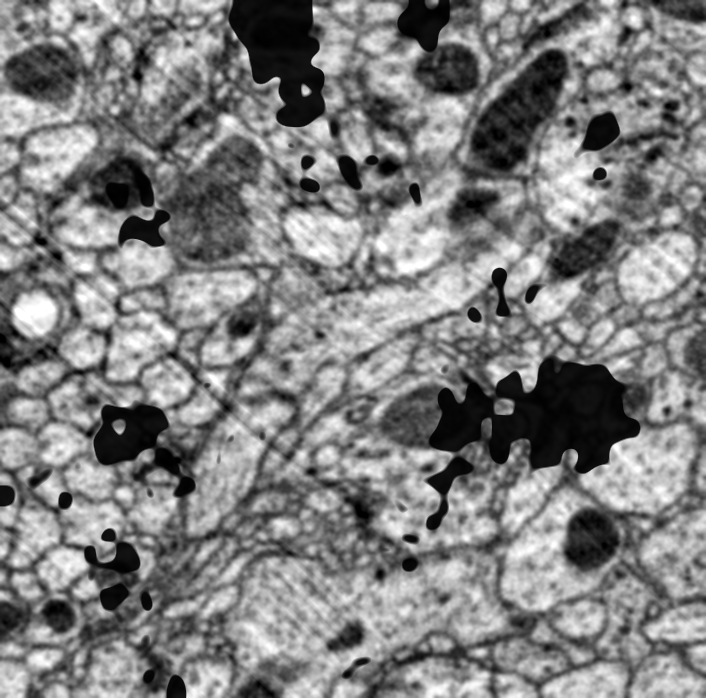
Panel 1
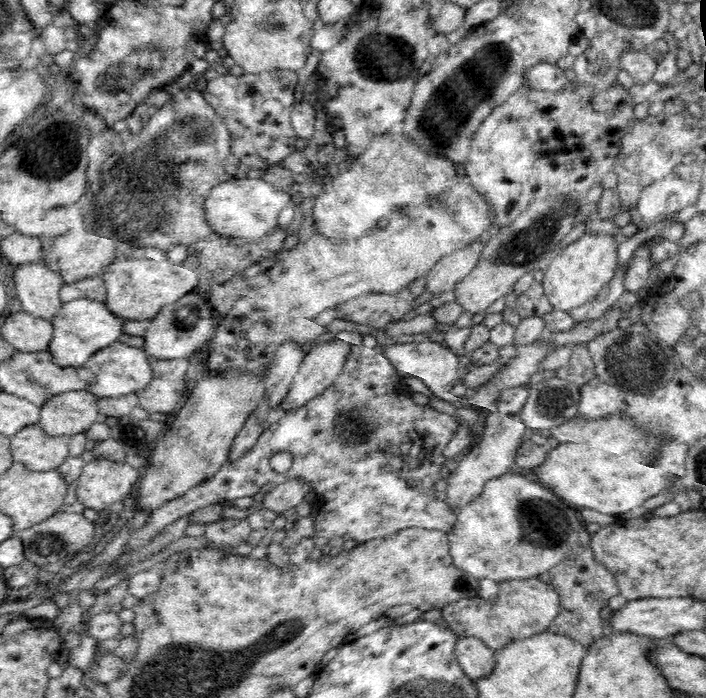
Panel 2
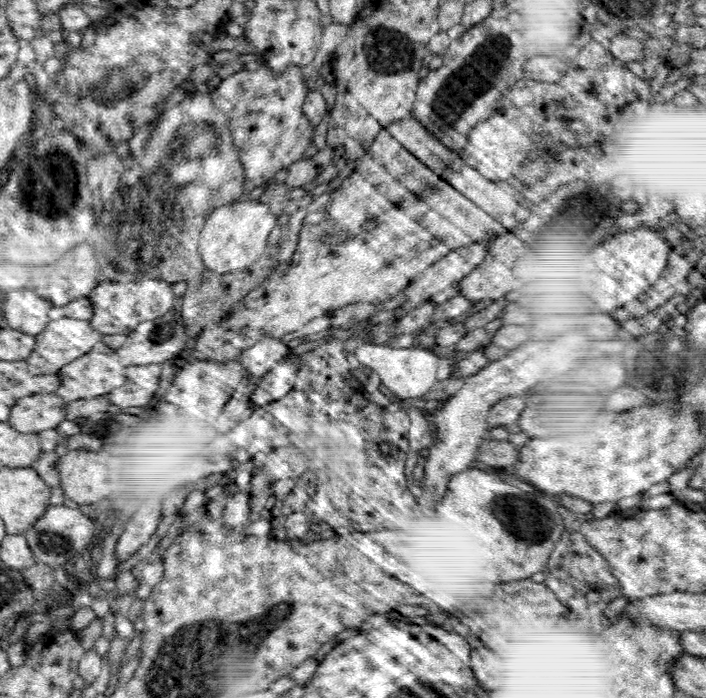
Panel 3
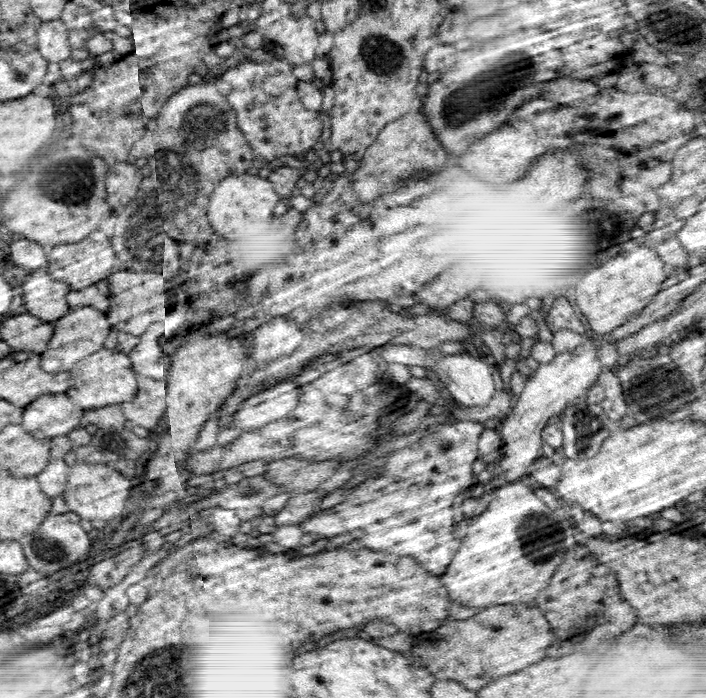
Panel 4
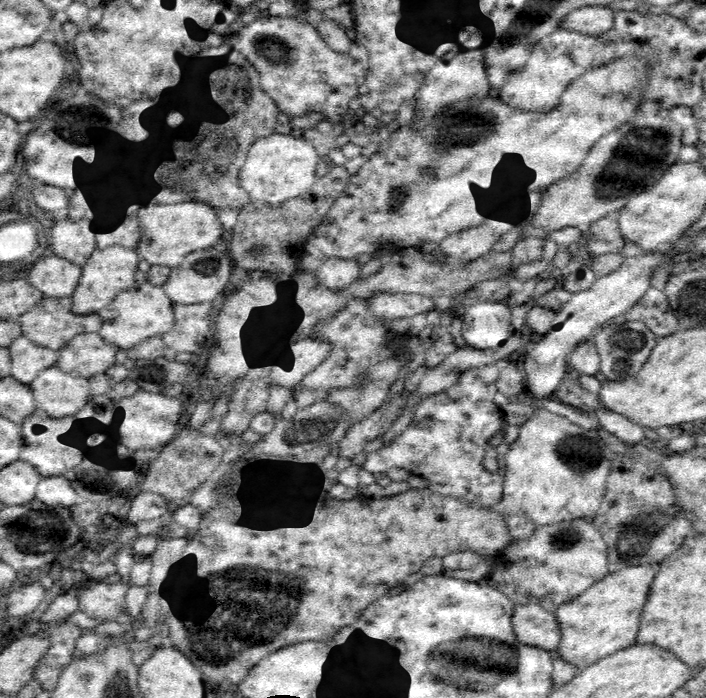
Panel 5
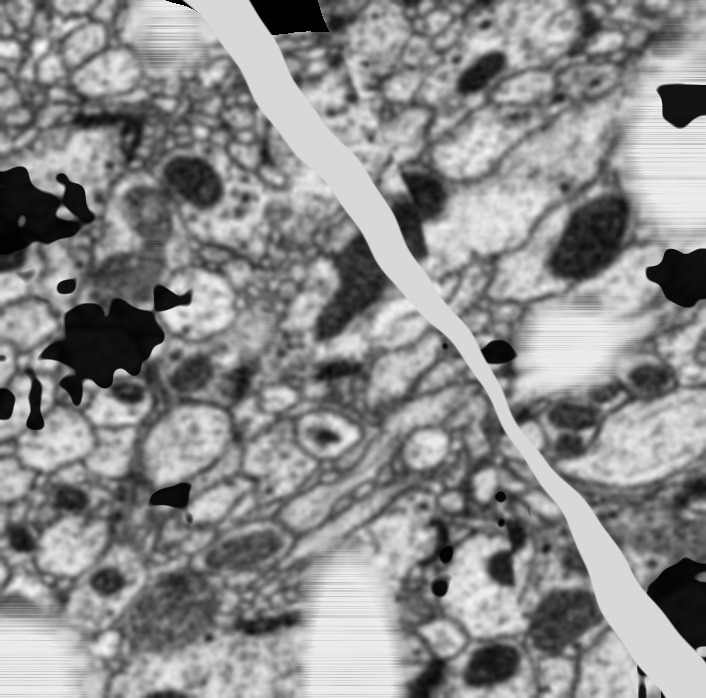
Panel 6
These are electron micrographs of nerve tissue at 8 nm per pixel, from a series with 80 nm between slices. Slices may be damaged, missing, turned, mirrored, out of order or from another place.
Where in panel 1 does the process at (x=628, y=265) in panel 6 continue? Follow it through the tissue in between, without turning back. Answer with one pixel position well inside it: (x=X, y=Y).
(x=653, y=269)

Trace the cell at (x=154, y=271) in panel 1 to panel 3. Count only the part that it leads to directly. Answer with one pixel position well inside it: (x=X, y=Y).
(x=77, y=276)

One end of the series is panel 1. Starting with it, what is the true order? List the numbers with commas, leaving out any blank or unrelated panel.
1, 2, 3, 4, 5, 6

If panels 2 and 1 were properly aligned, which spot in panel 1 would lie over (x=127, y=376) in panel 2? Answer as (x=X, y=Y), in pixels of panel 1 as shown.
(x=171, y=392)

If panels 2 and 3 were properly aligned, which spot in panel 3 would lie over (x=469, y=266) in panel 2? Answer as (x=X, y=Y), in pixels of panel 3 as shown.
(x=471, y=260)

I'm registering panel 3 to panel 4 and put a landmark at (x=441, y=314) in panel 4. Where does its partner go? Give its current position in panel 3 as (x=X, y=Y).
(x=409, y=315)

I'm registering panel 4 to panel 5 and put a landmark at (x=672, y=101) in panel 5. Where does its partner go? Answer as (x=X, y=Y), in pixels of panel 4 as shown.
(x=645, y=181)

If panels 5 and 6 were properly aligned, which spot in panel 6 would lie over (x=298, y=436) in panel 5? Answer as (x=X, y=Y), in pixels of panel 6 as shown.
(x=222, y=560)

